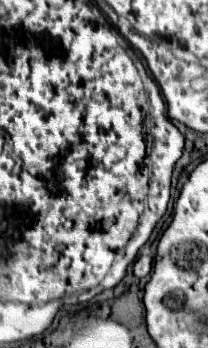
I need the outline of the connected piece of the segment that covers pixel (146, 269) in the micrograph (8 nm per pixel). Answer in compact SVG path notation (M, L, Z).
M141 254L139 258L137 258L137 262L135 262L135 276L137 278L145 278L145 276L149 276L151 274L151 266L153 264L153 258L149 256L149 254Z

